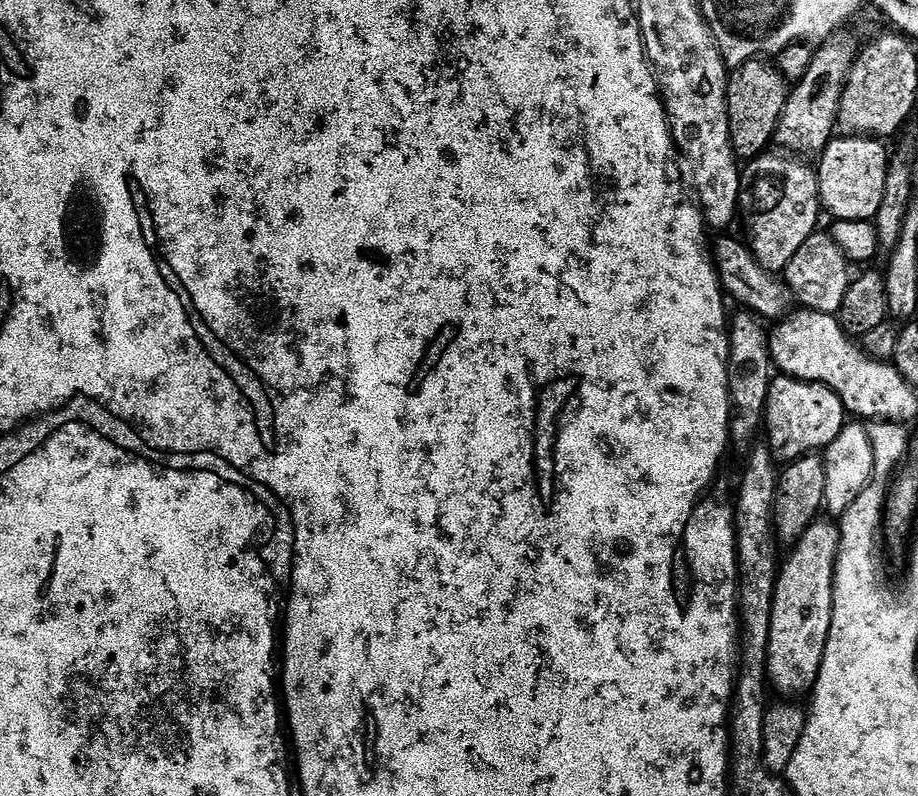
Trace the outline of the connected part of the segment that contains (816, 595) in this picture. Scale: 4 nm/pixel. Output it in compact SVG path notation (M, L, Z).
M817 522L812 524L799 540L795 541L792 553L788 556L788 561L781 563L778 568L776 578L776 589L774 590L774 602L772 603L772 617L770 618L770 642L768 643L768 680L770 684L777 688L780 692L785 692L785 697L792 698L795 692L807 693L809 690L815 689L816 679L820 676L820 664L824 661L824 651L826 650L826 642L830 634L830 626L832 625L832 607L834 606L834 578L836 577L836 555L840 553L840 530L835 523L823 524Z

